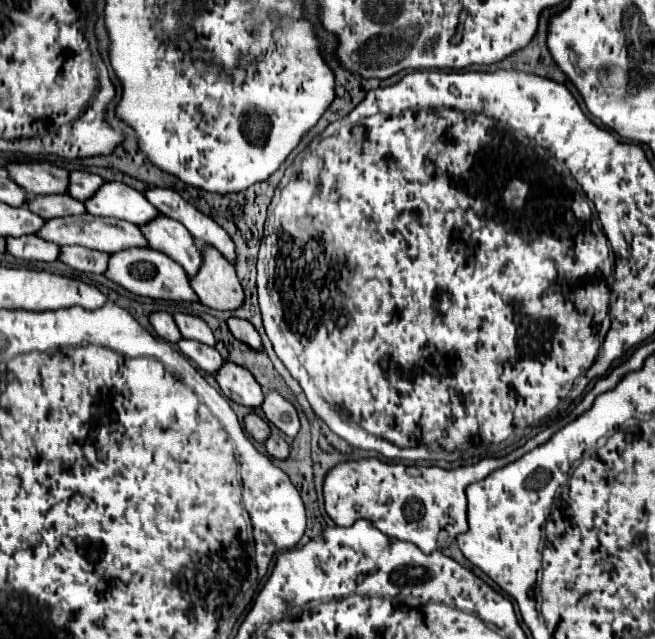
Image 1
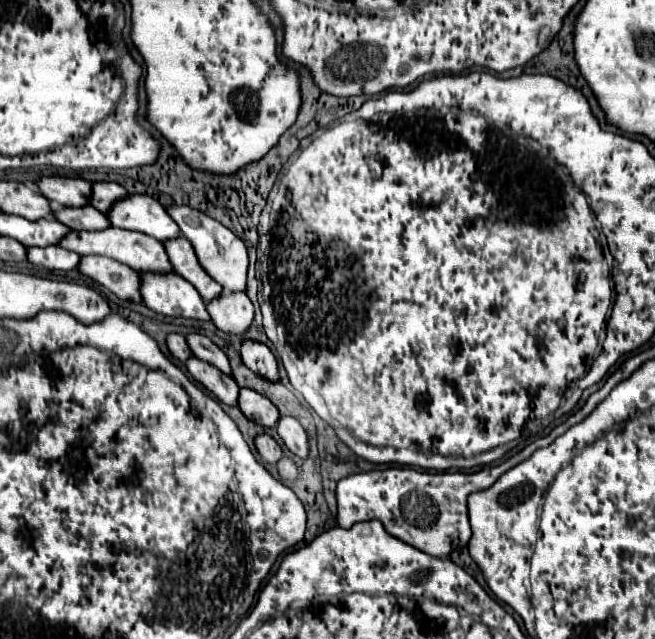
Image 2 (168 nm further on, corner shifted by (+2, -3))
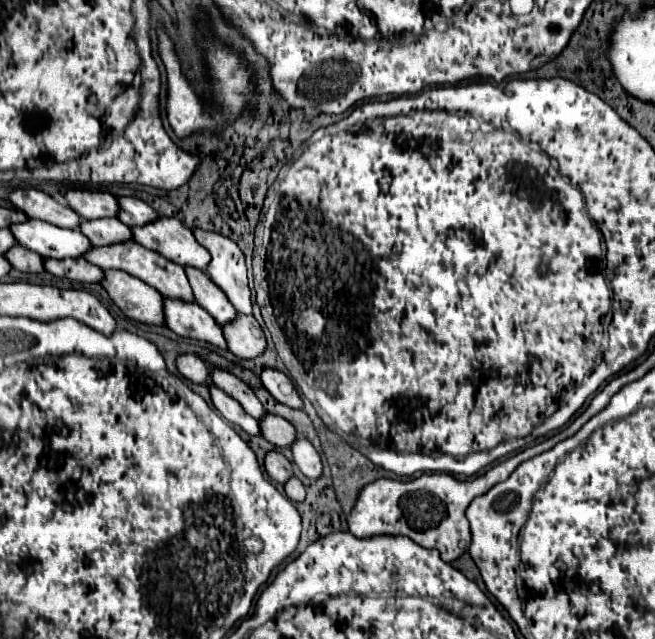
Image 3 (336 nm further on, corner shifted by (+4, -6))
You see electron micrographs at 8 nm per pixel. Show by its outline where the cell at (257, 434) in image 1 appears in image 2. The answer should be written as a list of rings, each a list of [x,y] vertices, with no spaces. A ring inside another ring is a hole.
[[[258,434],[254,438],[254,446],[256,446],[258,454],[262,456],[262,460],[266,460],[270,464],[276,464],[282,456],[282,448],[278,446],[278,442],[270,434]]]

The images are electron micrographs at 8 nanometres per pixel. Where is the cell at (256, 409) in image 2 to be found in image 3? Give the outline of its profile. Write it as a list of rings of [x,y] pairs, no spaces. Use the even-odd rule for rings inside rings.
[[[266,415],[264,423],[260,423],[260,429],[262,437],[276,447],[290,447],[298,437],[296,429],[286,419],[280,419],[276,415]]]

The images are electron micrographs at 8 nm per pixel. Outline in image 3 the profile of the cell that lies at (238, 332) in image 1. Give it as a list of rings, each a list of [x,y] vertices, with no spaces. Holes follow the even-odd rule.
[[[264,369],[260,375],[264,387],[274,395],[274,399],[290,409],[302,409],[302,399],[294,387],[294,383],[276,369]]]

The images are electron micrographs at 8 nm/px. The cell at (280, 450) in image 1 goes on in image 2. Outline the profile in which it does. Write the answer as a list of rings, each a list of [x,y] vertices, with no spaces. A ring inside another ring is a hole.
[[[282,456],[282,460],[278,460],[276,468],[278,468],[278,474],[282,476],[282,480],[294,480],[298,476],[298,466],[294,464],[294,460],[290,460],[286,456]]]

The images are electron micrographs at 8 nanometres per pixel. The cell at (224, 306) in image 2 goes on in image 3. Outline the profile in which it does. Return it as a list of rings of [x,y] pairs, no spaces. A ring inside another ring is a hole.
[[[238,313],[236,323],[222,327],[222,331],[228,339],[230,351],[238,359],[256,359],[256,357],[264,355],[266,337],[264,337],[264,331],[260,329],[260,325],[254,317],[248,319],[248,315]]]

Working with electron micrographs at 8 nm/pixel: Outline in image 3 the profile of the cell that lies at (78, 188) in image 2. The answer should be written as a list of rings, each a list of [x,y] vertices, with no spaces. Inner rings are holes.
[[[68,191],[66,199],[70,207],[82,217],[82,219],[102,219],[102,217],[118,217],[120,203],[112,193],[102,191]]]

